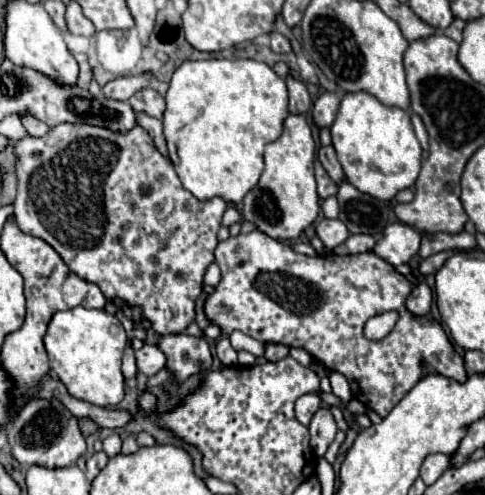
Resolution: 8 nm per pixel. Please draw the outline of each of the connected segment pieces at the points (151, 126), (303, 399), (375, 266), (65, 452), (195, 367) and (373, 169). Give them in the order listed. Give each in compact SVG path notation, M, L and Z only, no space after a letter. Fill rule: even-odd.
M137 115L137 121L151 135L151 139L155 141L157 151L163 157L167 157L167 141L165 141L165 135L163 135L163 123L161 123L161 119L155 119L155 117L149 117L149 115Z
M305 393L295 401L295 415L303 425L309 425L315 411L321 407L321 397L317 393Z
M251 231L247 235L229 237L215 249L215 263L221 265L221 281L215 291L207 295L203 311L207 319L221 329L221 335L241 331L261 343L281 343L287 347L301 347L315 357L329 371L337 371L347 377L351 393L367 409L373 409L385 417L423 377L443 375L457 383L467 381L467 369L461 355L457 355L447 333L437 321L417 317L405 307L405 299L411 293L411 283L391 263L379 259L373 251L359 255L315 255L307 257L293 251L289 245ZM385 311L397 311L399 319L393 331L379 341L363 337L363 325L369 317Z
M57 399L29 401L7 427L7 441L11 457L23 465L37 465L47 457L47 467L69 467L85 453L85 437L77 427L77 419Z
M185 333L163 335L157 347L165 353L167 367L177 381L211 367L211 349L203 337L191 337Z
M365 91L347 93L341 99L337 119L331 125L331 139L345 179L365 195L391 201L399 191L413 187L419 177L421 145L415 137L409 111L387 107Z

